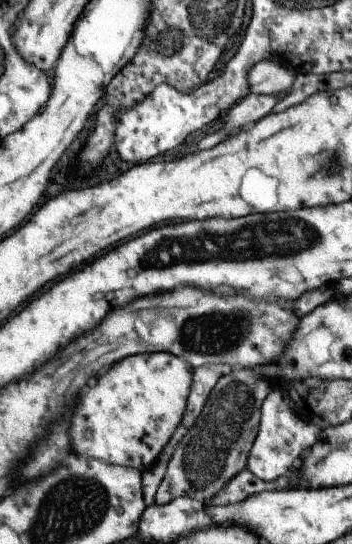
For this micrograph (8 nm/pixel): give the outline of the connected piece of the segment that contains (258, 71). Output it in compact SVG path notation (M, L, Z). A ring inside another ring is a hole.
M273 60L258 61L247 72L249 94L273 95L288 91L295 75Z

